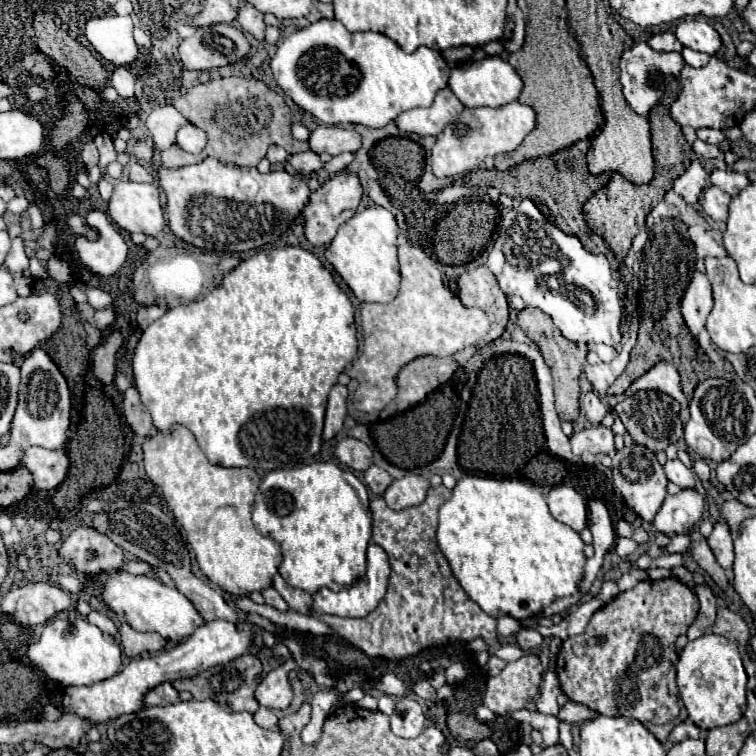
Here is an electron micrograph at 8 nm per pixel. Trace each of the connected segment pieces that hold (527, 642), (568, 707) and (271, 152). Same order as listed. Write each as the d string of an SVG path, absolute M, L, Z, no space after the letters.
M522 628L522 630L518 632L516 640L518 640L518 646L520 646L524 652L530 652L530 650L540 648L544 638L542 638L542 634L536 632L534 628Z
M568 700L568 702L560 708L560 714L558 714L560 720L566 720L566 722L570 722L570 724L586 722L588 718L594 718L594 716L596 716L596 712L592 712L590 708L582 706L582 704L576 704L576 702L572 702L572 700Z
M272 144L267 150L266 158L272 162L272 164L284 164L288 160L288 152L282 148L282 146L276 146Z

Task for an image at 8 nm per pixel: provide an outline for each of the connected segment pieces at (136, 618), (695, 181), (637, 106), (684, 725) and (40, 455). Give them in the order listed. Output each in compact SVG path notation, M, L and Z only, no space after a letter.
M116 572L116 574L100 574L88 580L98 580L104 582L104 594L102 600L110 610L118 614L120 620L128 622L134 630L140 632L158 632L164 640L178 644L184 642L194 628L204 624L204 618L200 612L194 608L194 604L180 594L176 588L170 588L162 584L158 578L152 576L132 576L126 572Z
M694 160L690 164L690 168L678 176L674 180L674 194L678 194L686 204L696 204L698 202L698 196L700 192L704 190L706 186L706 180L708 180L708 172L704 170L704 166L700 164L700 160Z
M638 42L634 44L630 50L626 50L622 54L620 60L620 84L624 86L624 98L630 104L630 108L636 114L648 116L650 108L658 102L660 98L660 88L654 84L654 78L666 78L666 76L678 76L680 70L684 68L684 58L678 52L656 52L652 50L646 42Z
M686 720L686 722L680 722L672 734L670 734L670 742L676 744L676 742L682 742L686 738L698 738L700 736L700 728L692 722L692 720Z
M30 446L22 456L22 464L32 472L34 486L38 490L52 490L64 482L70 460L64 450L46 450L40 446Z

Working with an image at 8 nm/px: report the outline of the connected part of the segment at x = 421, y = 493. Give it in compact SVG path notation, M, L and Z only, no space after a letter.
M411 472L388 486L388 490L384 492L384 500L392 510L410 508L424 502L428 488L430 482L424 476Z

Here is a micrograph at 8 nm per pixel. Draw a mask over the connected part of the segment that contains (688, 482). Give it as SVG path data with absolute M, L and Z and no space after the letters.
M678 458L676 460L666 460L664 472L666 472L668 480L674 482L674 484L678 484L680 488L688 488L688 486L694 488L694 484L696 484L694 470L692 468L686 468Z

